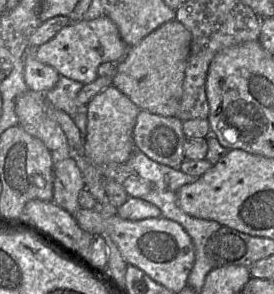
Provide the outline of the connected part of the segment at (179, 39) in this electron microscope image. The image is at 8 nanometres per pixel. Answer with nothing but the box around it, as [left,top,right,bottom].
[112,19,191,116]

